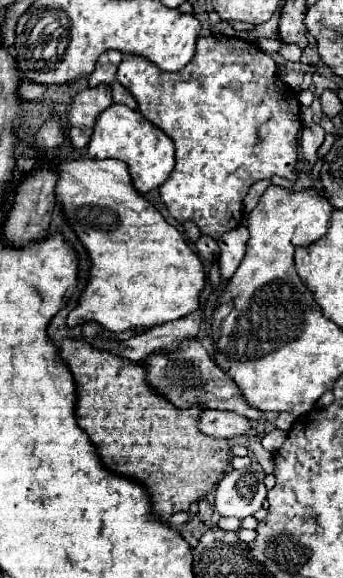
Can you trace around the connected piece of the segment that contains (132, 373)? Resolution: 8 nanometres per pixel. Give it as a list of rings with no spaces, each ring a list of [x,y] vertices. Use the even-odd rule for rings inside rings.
[[[63,339],[59,353],[77,385],[77,421],[85,429],[109,471],[143,483],[151,493],[153,511],[167,521],[177,511],[187,511],[193,501],[207,497],[225,475],[231,443],[199,431],[203,405],[179,409],[157,395],[147,381],[143,365],[97,349],[85,339]]]

